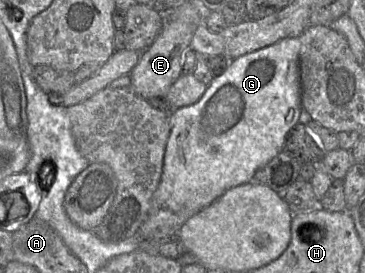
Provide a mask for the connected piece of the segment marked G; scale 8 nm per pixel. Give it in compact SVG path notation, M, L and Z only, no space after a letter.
M300 36L287 37L234 60L226 71L213 78L196 103L171 113L162 175L152 195L147 218L140 232L147 239L172 239L193 215L221 197L227 190L248 183L254 173L283 151L290 130L299 123L302 111L299 54Z

